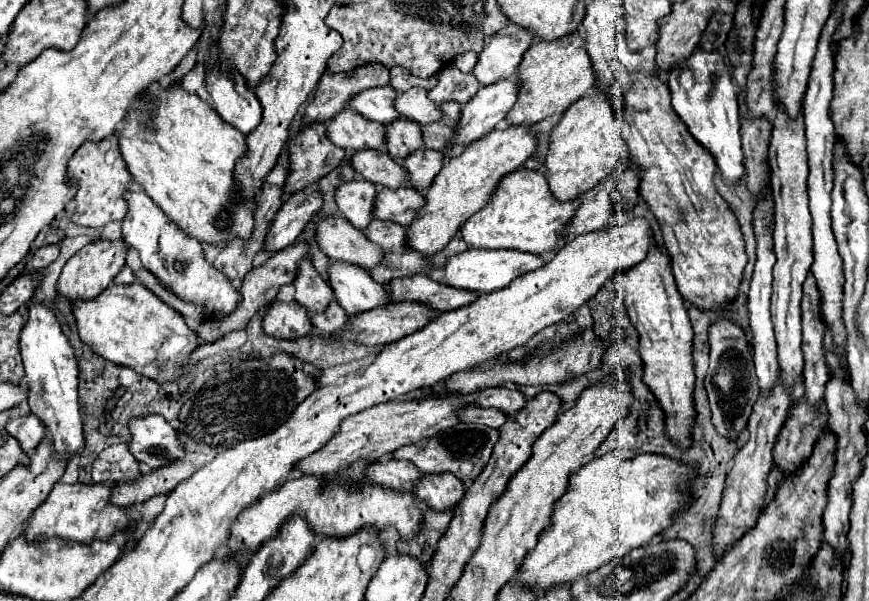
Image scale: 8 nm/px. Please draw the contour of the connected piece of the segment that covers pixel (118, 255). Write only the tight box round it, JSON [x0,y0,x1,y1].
[57,239,129,301]

